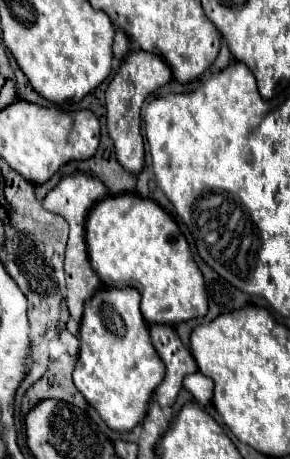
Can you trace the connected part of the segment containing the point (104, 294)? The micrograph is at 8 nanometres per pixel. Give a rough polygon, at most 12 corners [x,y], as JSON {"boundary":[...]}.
{"boundary":[[139,292],[87,304],[73,382],[115,432],[163,380]]}

